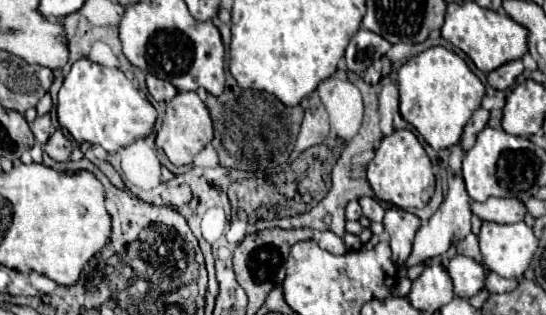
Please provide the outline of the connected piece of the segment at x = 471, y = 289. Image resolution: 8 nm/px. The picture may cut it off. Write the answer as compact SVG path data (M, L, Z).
M456 254L448 264L448 274L454 282L454 292L460 298L470 298L484 288L486 270L474 258Z

